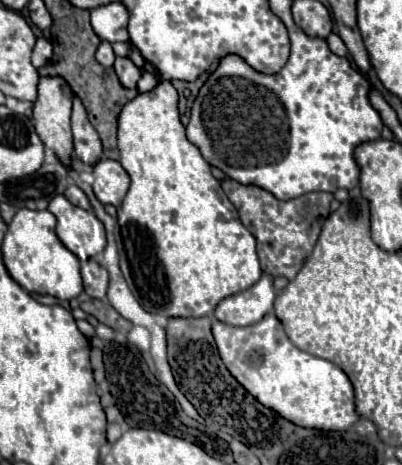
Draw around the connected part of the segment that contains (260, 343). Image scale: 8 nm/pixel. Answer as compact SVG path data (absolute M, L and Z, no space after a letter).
M267 314L261 322L237 328L225 322L213 322L213 336L219 356L231 376L263 406L279 412L285 420L301 428L349 430L359 422L355 410L355 394L349 376L329 360L311 356L293 346L287 338L281 320Z

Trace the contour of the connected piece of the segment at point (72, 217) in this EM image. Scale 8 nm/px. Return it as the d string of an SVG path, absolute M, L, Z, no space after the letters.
M55 196L49 212L57 218L59 240L79 258L89 260L105 250L105 228L91 210L73 206L65 196Z

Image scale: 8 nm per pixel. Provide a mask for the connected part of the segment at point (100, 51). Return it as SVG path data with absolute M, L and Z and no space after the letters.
M101 42L101 46L97 48L95 58L97 58L97 62L99 62L101 66L105 66L105 68L113 66L113 62L115 62L115 54L113 54L113 50L111 50L111 44L109 44L109 42Z

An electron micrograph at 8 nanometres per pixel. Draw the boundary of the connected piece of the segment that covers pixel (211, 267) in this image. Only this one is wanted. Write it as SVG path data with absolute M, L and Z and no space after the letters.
M145 62L143 68L155 74L159 84L149 92L137 94L123 106L117 132L121 154L119 162L131 178L129 192L119 214L121 238L125 248L125 258L121 258L121 272L135 300L139 300L139 304L151 314L159 314L165 318L211 316L219 300L247 290L261 278L255 238L241 224L237 210L221 190L219 180L213 178L211 166L201 156L199 148L187 140L185 126L179 118L177 90L151 62Z

